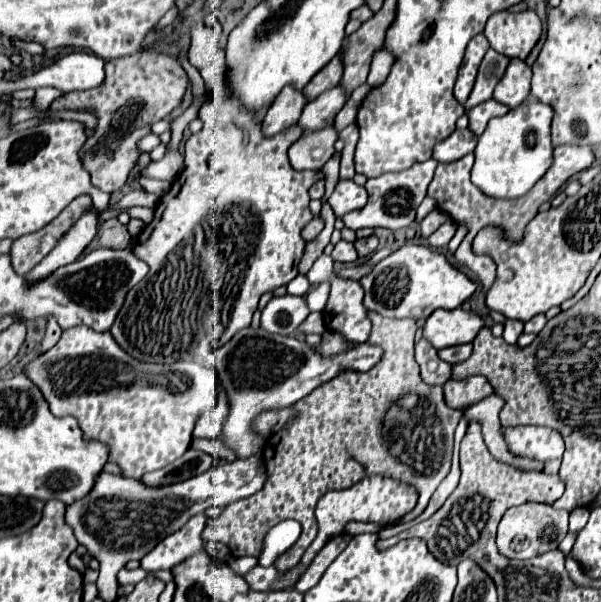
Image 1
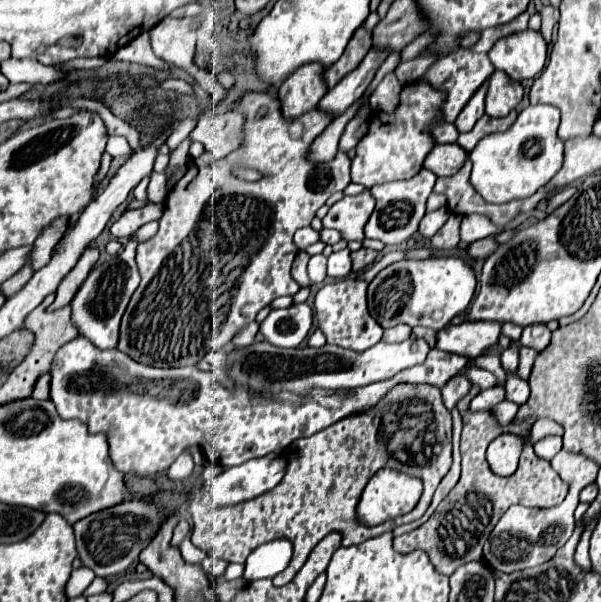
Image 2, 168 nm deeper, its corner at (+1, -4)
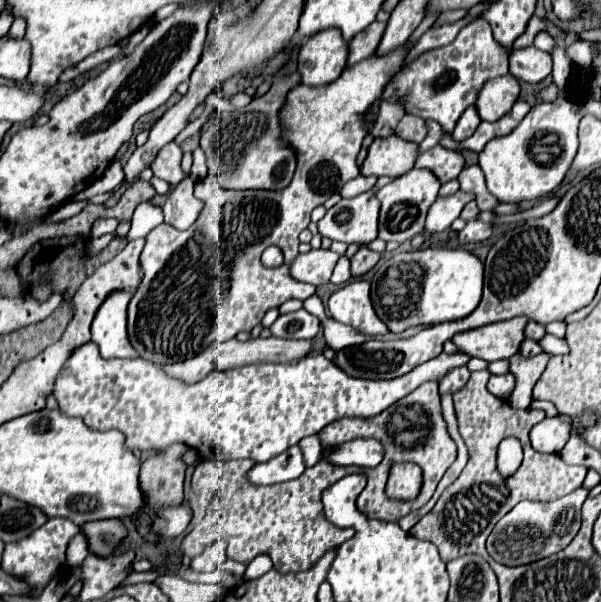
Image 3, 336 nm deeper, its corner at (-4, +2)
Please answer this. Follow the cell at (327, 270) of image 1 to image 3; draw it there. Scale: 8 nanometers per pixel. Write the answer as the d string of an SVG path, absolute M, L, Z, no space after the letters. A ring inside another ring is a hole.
M320 248L320 250L310 250L308 254L300 254L300 256L292 262L290 274L292 274L296 280L300 280L300 282L310 282L310 284L318 286L318 284L324 284L324 282L330 280L336 265L336 260L338 260L338 256L336 256L336 252L332 252L332 250L322 250L322 248Z

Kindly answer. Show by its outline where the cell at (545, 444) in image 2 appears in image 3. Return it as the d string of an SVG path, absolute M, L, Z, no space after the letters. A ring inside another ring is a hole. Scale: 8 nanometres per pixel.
M544 418L530 432L532 448L538 452L560 452L570 438L568 424L558 418Z

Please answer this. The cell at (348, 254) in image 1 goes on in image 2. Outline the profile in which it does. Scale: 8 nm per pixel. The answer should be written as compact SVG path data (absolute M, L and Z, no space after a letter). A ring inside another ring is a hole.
M349 248L341 250L341 252L333 252L329 256L329 264L327 264L327 276L329 278L345 278L351 274L351 258L349 258Z

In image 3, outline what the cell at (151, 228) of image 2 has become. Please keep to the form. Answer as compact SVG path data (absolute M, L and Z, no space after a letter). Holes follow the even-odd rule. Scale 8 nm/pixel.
M194 180L192 186L186 186L186 182L180 182L176 190L170 194L170 198L164 204L164 222L176 226L178 230L186 230L188 226L194 224L196 216L196 198L192 194L194 190Z

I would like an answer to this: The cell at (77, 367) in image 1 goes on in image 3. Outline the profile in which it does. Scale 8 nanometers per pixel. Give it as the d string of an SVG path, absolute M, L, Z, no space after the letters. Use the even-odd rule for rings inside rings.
M90 340L78 348L74 348L62 366L56 384L54 396L58 400L60 410L66 416L82 418L94 430L110 430L116 428L126 436L126 448L130 450L166 450L168 446L180 442L188 448L194 448L206 460L234 460L234 458L250 458L254 462L266 462L286 448L298 444L304 436L318 434L326 424L340 420L344 416L350 418L372 418L380 414L422 382L436 380L440 382L450 370L458 366L466 366L470 360L468 354L438 354L436 358L416 366L412 372L392 378L392 380L362 380L344 374L336 364L326 360L322 354L306 356L300 362L286 362L280 366L242 366L236 370L218 372L214 370L206 378L194 384L186 384L178 378L168 376L160 366L144 360L144 358L102 358L96 344Z

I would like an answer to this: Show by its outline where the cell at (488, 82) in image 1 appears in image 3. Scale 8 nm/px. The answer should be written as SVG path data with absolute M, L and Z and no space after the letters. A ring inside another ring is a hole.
M468 106L464 110L464 114L460 116L460 120L458 120L458 124L456 124L454 132L452 132L452 138L454 140L464 140L464 138L472 136L478 124L480 124L480 116L476 112L476 106Z

